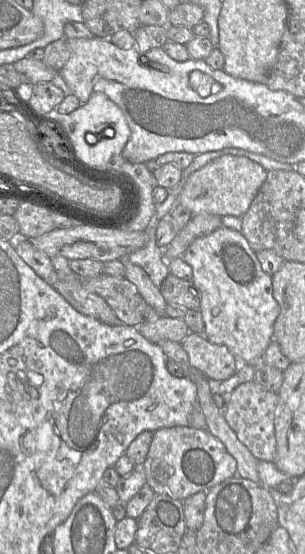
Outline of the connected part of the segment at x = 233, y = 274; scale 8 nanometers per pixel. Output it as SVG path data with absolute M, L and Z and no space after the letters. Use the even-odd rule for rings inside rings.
M220 226L210 234L195 239L182 259L192 268L192 283L199 292L199 311L207 340L225 345L241 363L260 363L273 340L274 323L280 313L280 306L273 296L272 277L261 268L256 252L247 239L239 231Z

